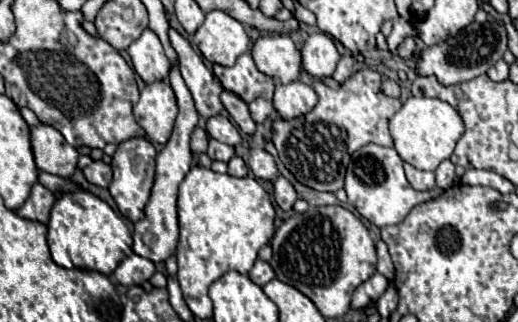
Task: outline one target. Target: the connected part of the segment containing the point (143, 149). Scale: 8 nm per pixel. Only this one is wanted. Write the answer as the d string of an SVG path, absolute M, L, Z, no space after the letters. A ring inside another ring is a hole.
M135 137L135 139L123 141L121 145L117 145L117 151L111 157L113 181L109 183L109 193L113 195L121 215L133 223L145 217L145 205L149 201L153 179L155 179L155 155L157 155L155 147L145 137L141 139Z

